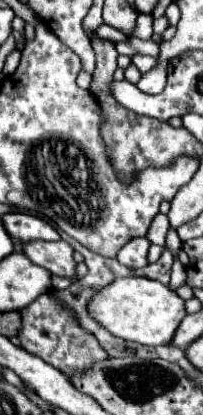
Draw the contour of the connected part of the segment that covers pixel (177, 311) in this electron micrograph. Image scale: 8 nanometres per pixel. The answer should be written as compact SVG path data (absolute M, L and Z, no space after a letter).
M126 277L110 283L90 301L90 313L116 337L140 345L170 345L186 315L184 299L176 291L146 277Z

